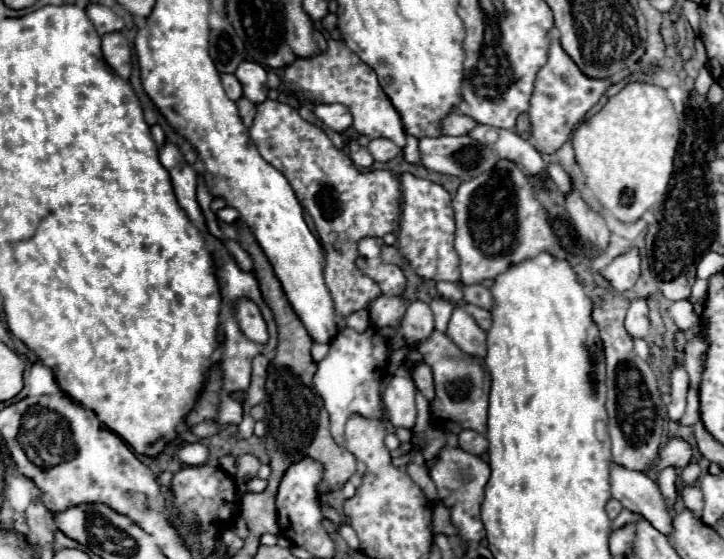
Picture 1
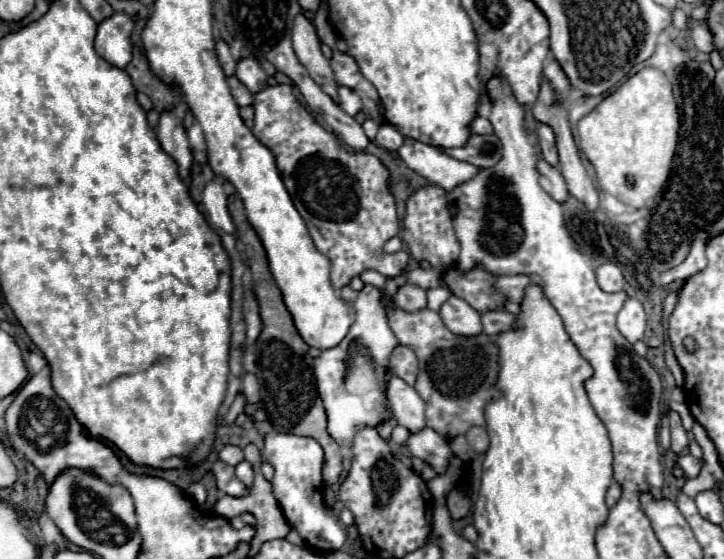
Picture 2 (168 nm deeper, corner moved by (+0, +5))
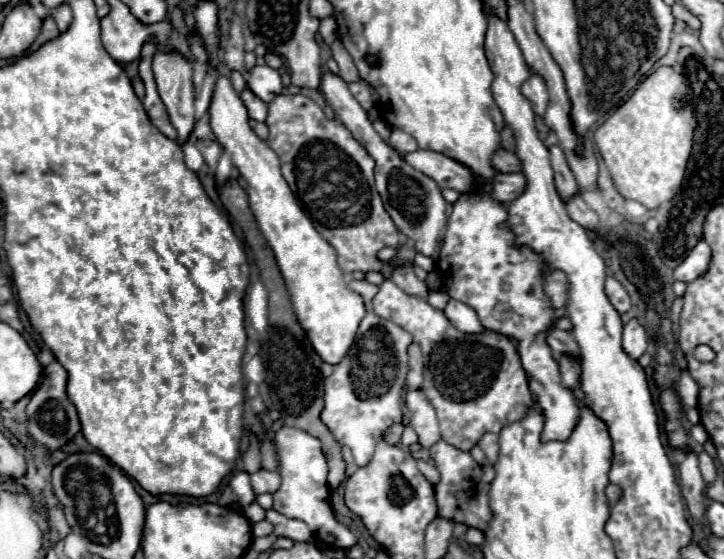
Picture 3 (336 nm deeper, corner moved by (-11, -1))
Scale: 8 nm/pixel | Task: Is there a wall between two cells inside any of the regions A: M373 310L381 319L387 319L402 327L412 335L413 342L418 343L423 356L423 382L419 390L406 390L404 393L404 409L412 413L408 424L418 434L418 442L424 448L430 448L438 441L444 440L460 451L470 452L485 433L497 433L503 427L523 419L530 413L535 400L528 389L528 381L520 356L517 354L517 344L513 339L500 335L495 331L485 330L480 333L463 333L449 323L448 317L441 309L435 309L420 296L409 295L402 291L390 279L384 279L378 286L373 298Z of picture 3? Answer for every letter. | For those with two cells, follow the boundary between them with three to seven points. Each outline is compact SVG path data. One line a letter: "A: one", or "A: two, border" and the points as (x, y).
A: two, border (419, 389), (436, 413), (441, 439)

